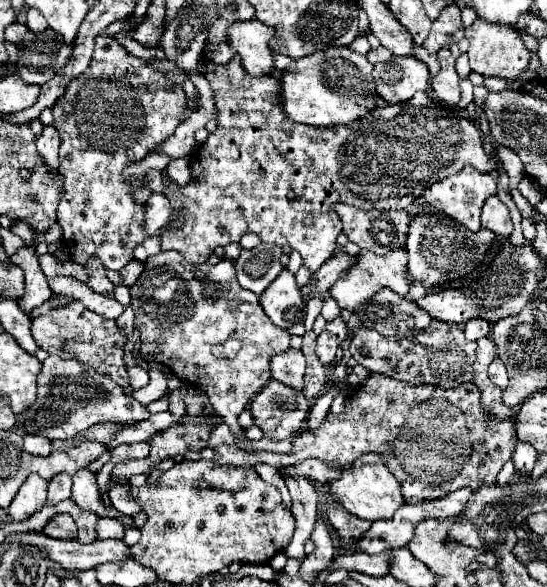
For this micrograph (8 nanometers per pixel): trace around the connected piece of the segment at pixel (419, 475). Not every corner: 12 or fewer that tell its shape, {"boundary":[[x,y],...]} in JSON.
{"boundary":[[370,373],[290,454],[221,444],[219,465],[380,453],[406,503],[494,485],[514,421],[480,389]]}

